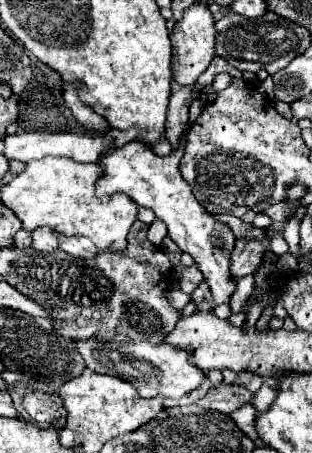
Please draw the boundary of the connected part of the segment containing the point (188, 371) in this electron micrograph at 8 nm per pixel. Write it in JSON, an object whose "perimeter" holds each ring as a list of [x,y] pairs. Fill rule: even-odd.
{"perimeter":[[[89,339],[89,341],[77,341],[77,351],[81,351],[89,369],[93,369],[95,373],[121,377],[133,383],[137,393],[145,399],[155,395],[181,399],[185,393],[197,389],[205,381],[205,371],[201,371],[197,365],[191,363],[191,355],[187,355],[187,351],[181,351],[169,345],[151,345],[145,341],[101,343],[101,341]]]}

